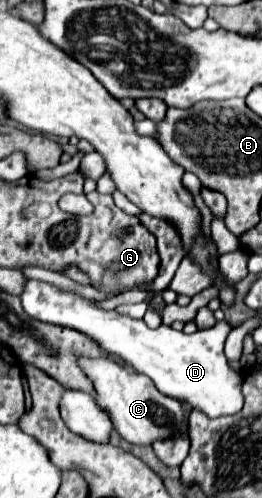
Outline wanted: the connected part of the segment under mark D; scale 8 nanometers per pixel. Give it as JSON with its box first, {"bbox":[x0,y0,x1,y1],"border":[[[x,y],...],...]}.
{"bbox":[21,280,243,418],"border":[[[27,280],[21,302],[23,310],[31,318],[47,324],[75,328],[87,334],[107,354],[121,356],[127,366],[149,376],[163,394],[189,404],[191,410],[201,410],[203,414],[207,414],[207,418],[233,416],[243,408],[243,372],[231,368],[223,354],[223,344],[233,330],[233,326],[225,320],[193,334],[177,332],[171,326],[151,330],[143,320],[121,316],[115,310],[105,312],[79,294],[57,290],[55,286],[39,280]]]}

